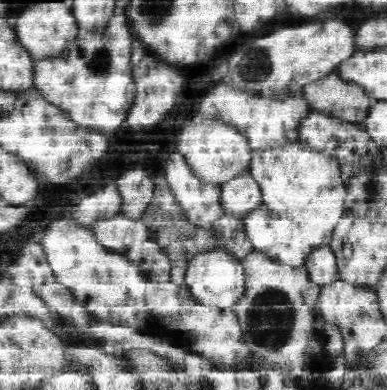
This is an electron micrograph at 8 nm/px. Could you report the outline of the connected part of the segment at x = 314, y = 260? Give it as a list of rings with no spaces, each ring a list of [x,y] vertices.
[[[329,242],[316,246],[305,262],[310,279],[315,284],[324,285],[340,278],[336,258]]]

